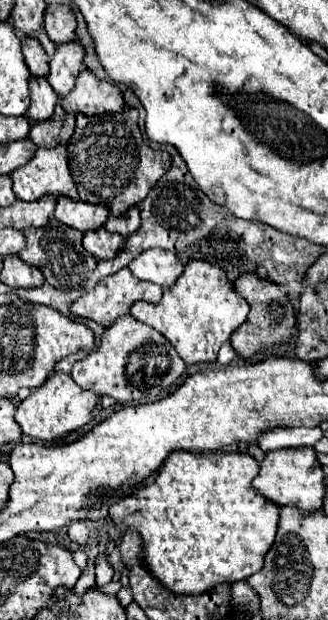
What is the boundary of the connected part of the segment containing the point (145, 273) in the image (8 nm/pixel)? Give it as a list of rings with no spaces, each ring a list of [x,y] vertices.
[[[148,249],[146,253],[140,253],[134,261],[130,261],[128,267],[138,279],[152,281],[162,287],[172,285],[184,269],[178,255],[164,249]]]

